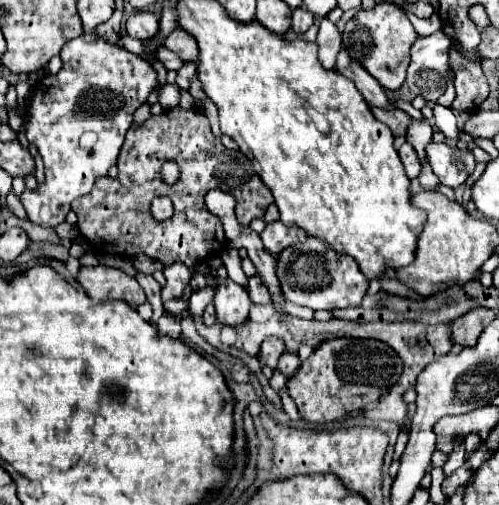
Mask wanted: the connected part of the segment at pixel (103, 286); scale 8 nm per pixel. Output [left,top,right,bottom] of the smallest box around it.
[76,266,146,306]

